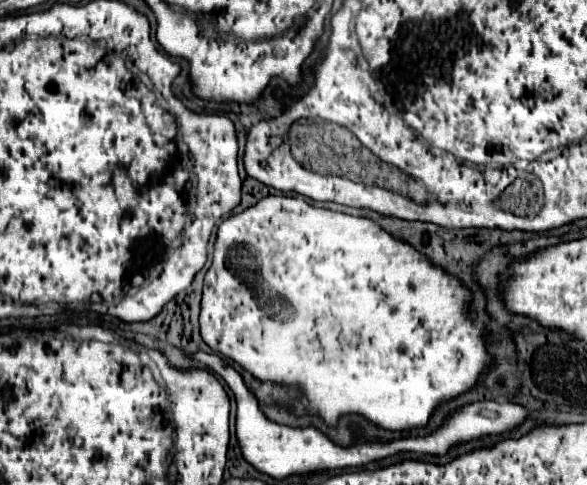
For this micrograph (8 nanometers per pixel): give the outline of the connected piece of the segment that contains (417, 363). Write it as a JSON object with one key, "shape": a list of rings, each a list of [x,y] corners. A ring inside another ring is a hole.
{"shape":[[[264,197],[258,201],[258,205],[252,205],[242,213],[228,217],[218,227],[218,237],[214,243],[214,259],[204,277],[200,333],[206,345],[212,347],[212,351],[234,359],[244,369],[248,369],[254,377],[262,381],[298,385],[304,391],[304,399],[296,403],[298,413],[304,413],[304,411],[318,413],[320,417],[324,417],[328,425],[334,425],[340,415],[356,413],[384,429],[404,431],[404,429],[424,427],[434,407],[440,401],[448,401],[460,395],[462,391],[470,389],[490,361],[482,339],[484,329],[466,317],[468,301],[470,301],[470,293],[466,287],[462,287],[458,279],[446,275],[440,267],[434,267],[424,255],[414,251],[410,245],[396,241],[390,233],[382,231],[378,223],[370,219],[315,207],[302,197]],[[354,335],[358,337],[358,345],[350,345]],[[340,337],[346,341],[346,345],[338,341]]]}

